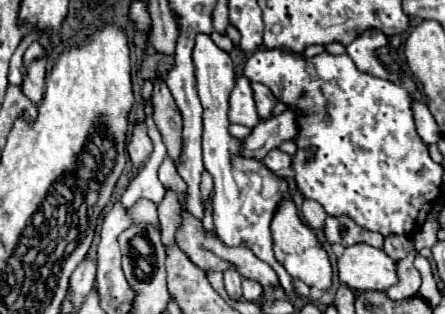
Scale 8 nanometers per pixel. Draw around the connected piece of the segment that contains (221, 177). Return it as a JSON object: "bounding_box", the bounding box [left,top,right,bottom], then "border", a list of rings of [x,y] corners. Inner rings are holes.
{"bounding_box":[193,35,293,293],"border":[[[197,35],[195,49],[193,49],[193,63],[195,63],[197,91],[199,91],[199,99],[203,105],[203,163],[215,181],[215,195],[213,195],[215,231],[227,247],[237,247],[241,243],[247,245],[261,261],[265,261],[269,267],[275,269],[285,293],[291,293],[293,291],[291,275],[275,259],[273,249],[271,249],[271,245],[273,245],[271,231],[269,231],[273,211],[275,211],[277,203],[281,201],[281,197],[285,195],[287,183],[285,183],[285,179],[275,177],[261,161],[239,157],[237,151],[239,151],[241,141],[233,139],[227,133],[229,93],[235,87],[235,69],[233,69],[233,61],[231,61],[229,53],[223,51],[221,47],[217,47],[209,35]],[[235,171],[239,171],[247,177],[247,183],[241,189],[233,179]]]}

